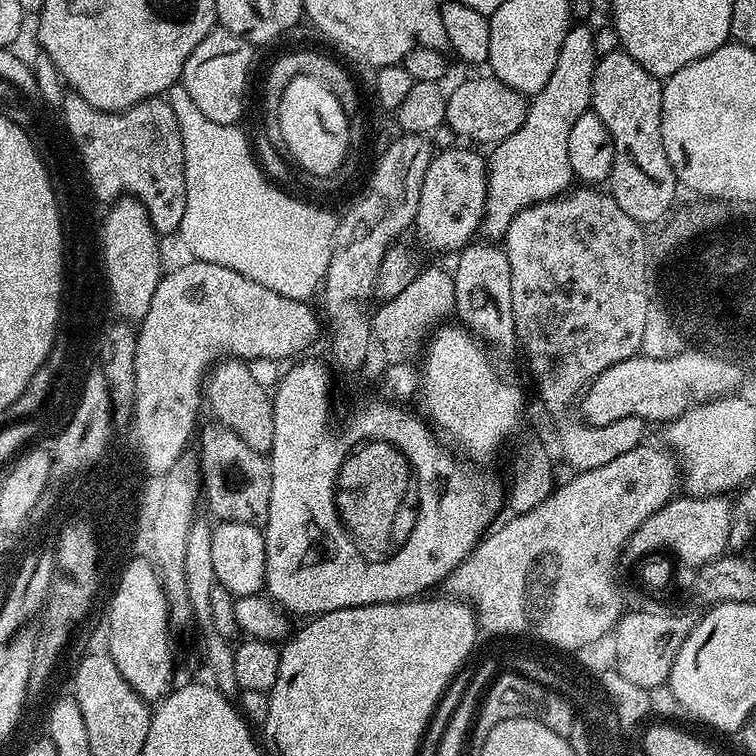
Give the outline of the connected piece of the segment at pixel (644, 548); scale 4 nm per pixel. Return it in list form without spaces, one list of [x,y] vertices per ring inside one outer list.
[[[677,495],[669,504],[662,506],[662,510],[650,514],[638,530],[634,530],[623,550],[623,559],[640,562],[667,550],[677,561],[680,559],[682,563],[689,564],[692,570],[718,559],[729,551],[732,535],[733,505],[726,501],[724,496]]]

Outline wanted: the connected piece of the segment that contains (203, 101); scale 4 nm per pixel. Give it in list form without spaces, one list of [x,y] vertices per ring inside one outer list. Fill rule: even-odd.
[[[219,26],[213,28],[202,42],[190,54],[184,67],[182,83],[186,94],[194,98],[198,110],[206,114],[214,122],[236,124],[239,116],[244,112],[244,91],[248,88],[248,71],[252,68],[252,51],[254,45],[251,40],[244,40],[238,34],[228,32]]]

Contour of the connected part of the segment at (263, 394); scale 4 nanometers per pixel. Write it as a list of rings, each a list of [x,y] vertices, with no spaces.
[[[225,358],[215,365],[209,371],[206,377],[206,404],[212,407],[212,412],[219,423],[225,424],[230,430],[234,430],[238,434],[238,438],[242,438],[242,442],[246,442],[246,446],[250,446],[250,450],[258,450],[259,452],[271,453],[274,446],[274,406],[272,405],[272,396],[266,389],[260,385],[260,380],[251,372],[249,365],[243,360],[235,358]]]

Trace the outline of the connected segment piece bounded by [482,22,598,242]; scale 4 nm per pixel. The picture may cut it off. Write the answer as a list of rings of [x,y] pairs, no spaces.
[[[584,22],[569,27],[566,38],[562,38],[562,50],[558,50],[558,62],[550,73],[550,79],[546,86],[538,90],[535,96],[528,101],[528,113],[526,122],[510,134],[510,138],[500,141],[491,149],[492,157],[487,157],[488,166],[488,193],[486,194],[486,206],[484,207],[484,220],[482,232],[489,241],[496,242],[504,235],[504,231],[510,226],[510,222],[522,210],[526,210],[531,204],[541,204],[544,200],[553,200],[556,196],[562,196],[573,187],[574,177],[570,166],[570,130],[574,122],[582,118],[584,112],[592,107],[592,79],[596,69],[598,53],[596,50],[596,33]]]

